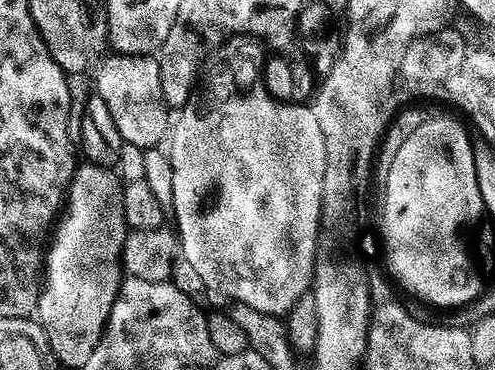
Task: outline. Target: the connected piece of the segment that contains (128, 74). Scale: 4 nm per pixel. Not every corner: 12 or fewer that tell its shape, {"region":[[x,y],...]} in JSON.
{"region":[[107,54],[94,95],[124,144],[168,139],[154,55]]}

